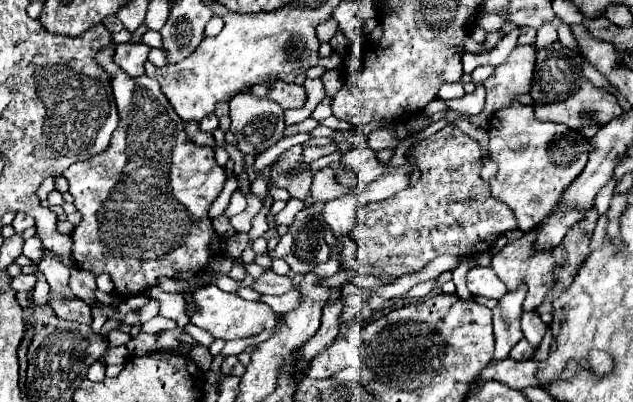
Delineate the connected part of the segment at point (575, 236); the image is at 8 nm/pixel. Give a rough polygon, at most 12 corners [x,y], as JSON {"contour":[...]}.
{"contour":[[587,211],[553,257],[557,267],[553,285],[539,315],[553,313],[551,301],[573,283],[579,265],[589,255],[597,211]]}

